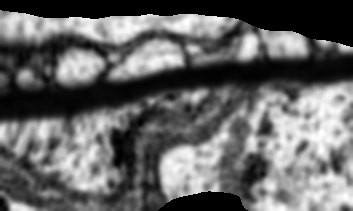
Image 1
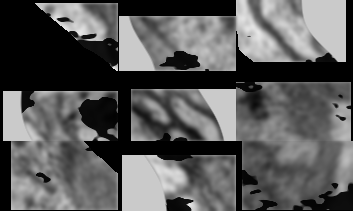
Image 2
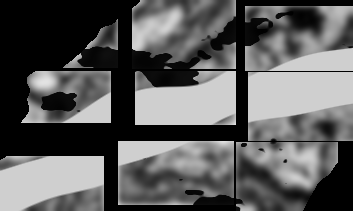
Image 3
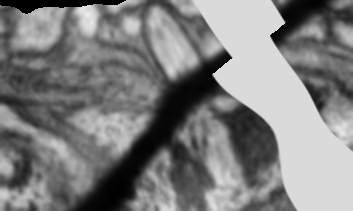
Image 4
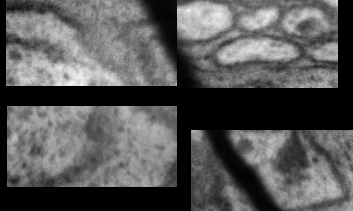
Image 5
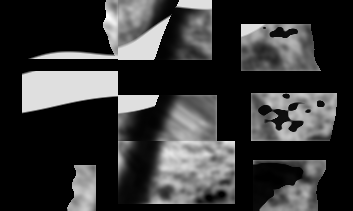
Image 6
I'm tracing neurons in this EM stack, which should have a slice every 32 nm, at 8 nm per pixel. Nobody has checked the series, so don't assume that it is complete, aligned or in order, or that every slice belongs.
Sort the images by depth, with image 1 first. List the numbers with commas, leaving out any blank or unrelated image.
1, 6, 5, 3, 2, 4

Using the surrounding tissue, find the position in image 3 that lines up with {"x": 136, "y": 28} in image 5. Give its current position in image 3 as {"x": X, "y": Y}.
{"x": 150, "y": 165}

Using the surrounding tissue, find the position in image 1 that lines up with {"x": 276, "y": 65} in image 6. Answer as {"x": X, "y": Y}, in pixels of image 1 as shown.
{"x": 246, "y": 174}

